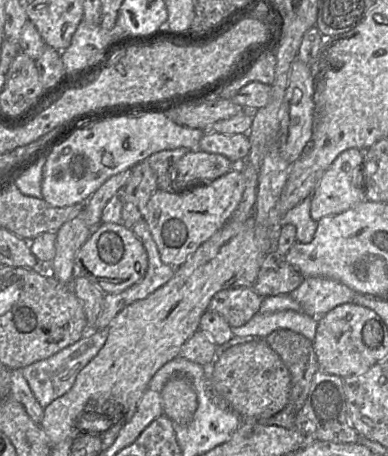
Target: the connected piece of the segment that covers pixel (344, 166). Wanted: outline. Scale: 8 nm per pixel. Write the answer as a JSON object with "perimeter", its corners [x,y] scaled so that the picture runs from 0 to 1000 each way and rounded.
{"perimeter":[[[918,325],[897,327],[866,346],[804,423],[799,465],[809,485],[897,463],[943,439],[936,353],[938,331]]]}

